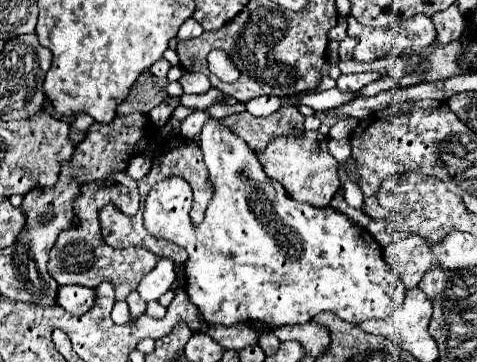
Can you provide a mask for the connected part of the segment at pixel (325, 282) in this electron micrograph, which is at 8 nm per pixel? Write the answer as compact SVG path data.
M210 118L204 124L200 146L210 182L214 184L214 198L206 208L204 220L198 226L192 224L190 184L182 176L168 176L160 180L160 184L156 184L146 196L144 228L152 236L170 240L188 252L188 262L184 268L186 294L190 302L198 306L204 322L224 326L248 322L276 328L284 324L306 324L318 312L332 312L348 322L358 324L370 318L384 318L400 308L406 288L384 260L382 246L372 240L366 228L352 224L344 214L338 214L332 208L314 208L292 200L278 182L270 180L262 172L262 166L248 144L244 144L244 140L240 140L230 128L224 128L224 124L218 120Z

